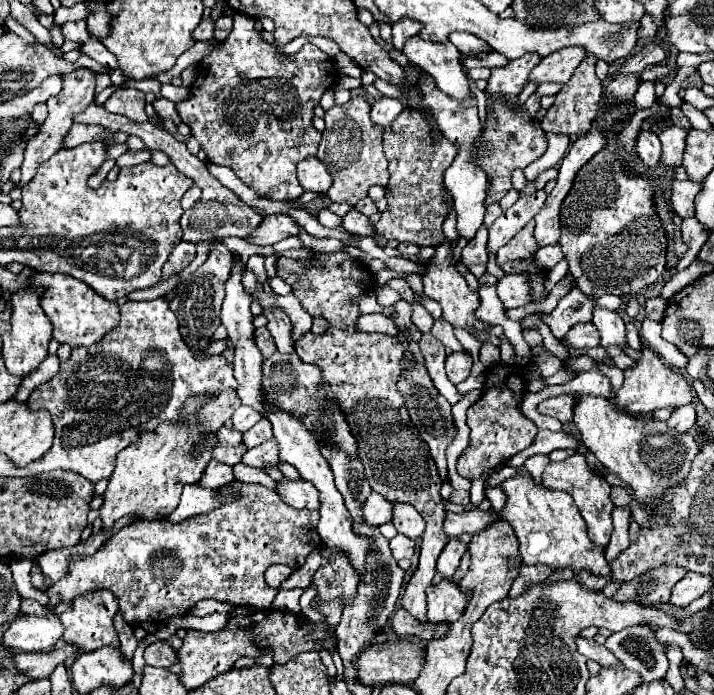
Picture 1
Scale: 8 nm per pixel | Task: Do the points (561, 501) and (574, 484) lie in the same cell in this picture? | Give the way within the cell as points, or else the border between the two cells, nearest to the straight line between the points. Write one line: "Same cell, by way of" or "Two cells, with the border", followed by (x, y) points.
Two cells, with the border (542, 483), (543, 486), (549, 487), (551, 490), (568, 492), (573, 497), (583, 520), (586, 522), (589, 538), (597, 546), (605, 549)

